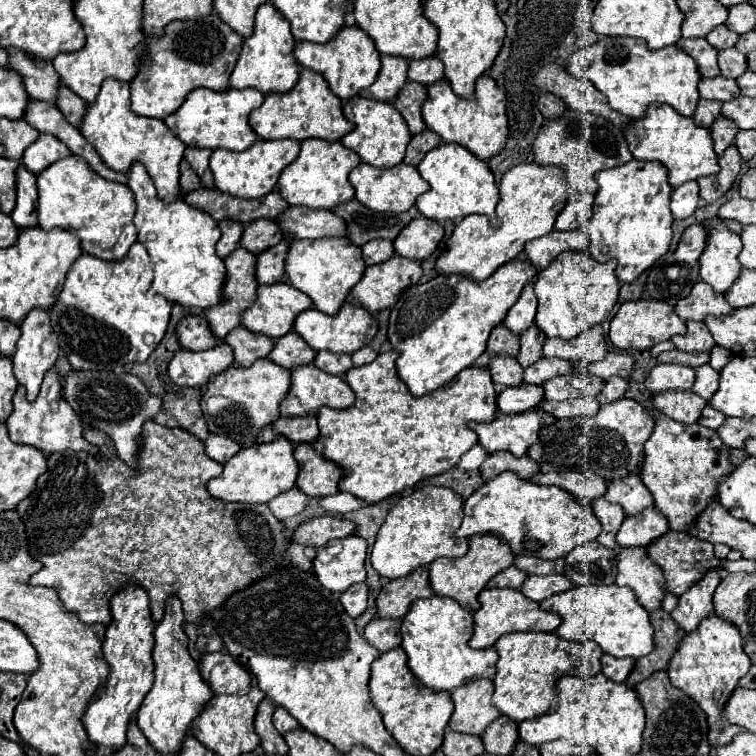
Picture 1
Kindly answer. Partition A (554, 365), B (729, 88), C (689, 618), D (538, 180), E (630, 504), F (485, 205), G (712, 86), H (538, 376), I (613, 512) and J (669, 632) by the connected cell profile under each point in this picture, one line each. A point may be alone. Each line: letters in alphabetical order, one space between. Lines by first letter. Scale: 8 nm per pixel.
A H
B G
C
D
E
F
I
J

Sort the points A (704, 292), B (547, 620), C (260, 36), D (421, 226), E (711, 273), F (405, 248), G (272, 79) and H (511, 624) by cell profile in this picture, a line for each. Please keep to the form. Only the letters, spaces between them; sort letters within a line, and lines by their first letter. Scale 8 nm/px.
A
B H
C G
D F
E

